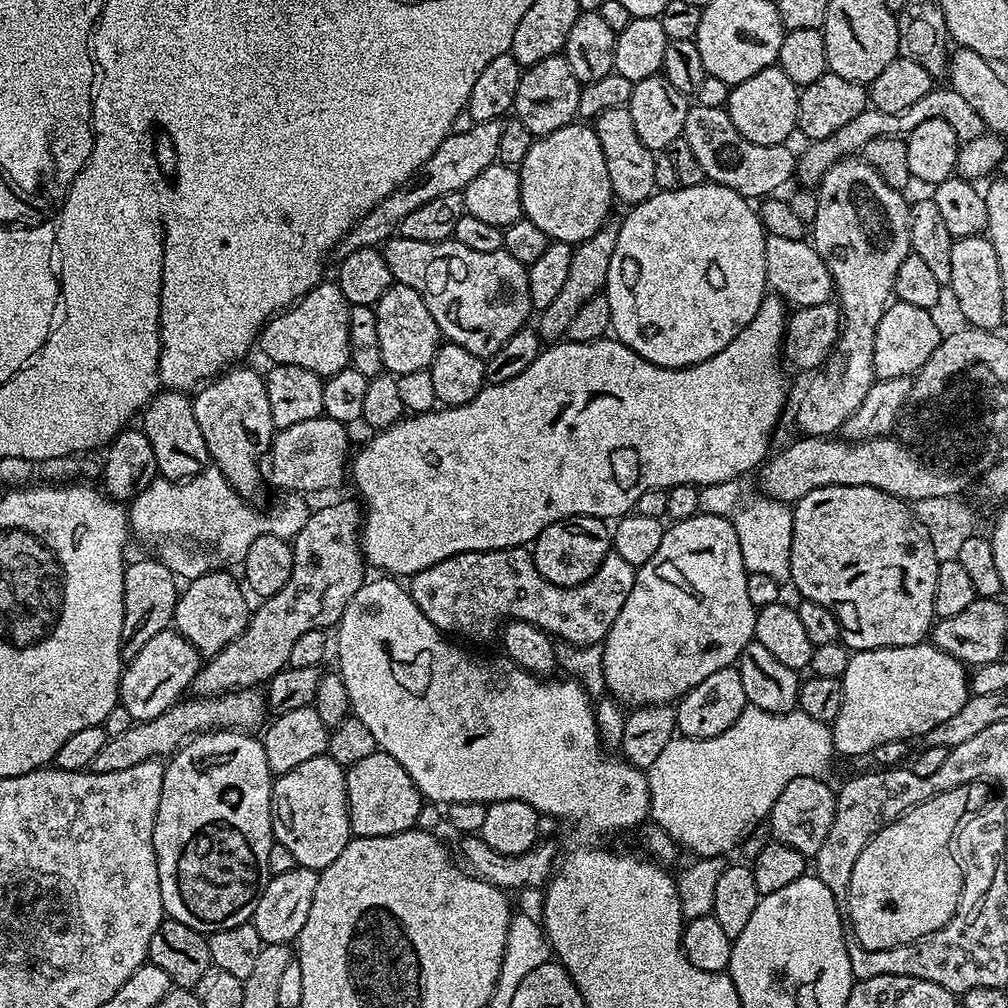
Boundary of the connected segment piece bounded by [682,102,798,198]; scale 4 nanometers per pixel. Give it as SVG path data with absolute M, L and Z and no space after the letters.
M693 103L686 114L686 126L682 137L686 146L698 158L698 166L702 166L705 177L711 183L721 184L734 190L742 197L767 198L779 193L780 187L796 174L797 153L788 149L787 143L762 146L758 142L750 142L738 134L734 122L730 118L727 107L715 108Z

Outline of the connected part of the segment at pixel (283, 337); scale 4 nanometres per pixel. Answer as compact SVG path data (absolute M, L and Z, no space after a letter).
M336 282L315 284L301 300L273 316L260 329L258 348L264 351L265 358L273 365L305 367L321 378L334 376L352 363L349 307Z

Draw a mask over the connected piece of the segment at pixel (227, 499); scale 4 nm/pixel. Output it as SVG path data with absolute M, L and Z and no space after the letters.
M209 466L197 476L191 476L189 480L165 480L163 478L152 480L146 486L146 490L142 490L127 505L128 526L135 539L137 536L140 540L149 540L156 547L155 555L174 574L186 571L192 564L192 552L188 549L188 539L205 544L208 547L209 558L216 563L213 565L217 569L224 570L232 566L228 564L243 565L246 550L250 550L254 538L274 534L274 538L282 538L289 542L296 539L298 530L306 526L310 507L308 508L307 502L304 501L307 499L301 493L285 491L282 497L284 500L277 502L273 512L259 512L252 502L237 494L234 486L226 482L224 475L215 466Z

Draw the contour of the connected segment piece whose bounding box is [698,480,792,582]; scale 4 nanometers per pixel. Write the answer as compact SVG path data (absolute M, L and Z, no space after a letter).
M727 480L721 484L706 484L700 488L700 512L727 516L738 534L742 546L742 562L749 572L770 574L770 578L784 582L790 577L790 546L792 545L792 508L781 500L755 494L747 496L740 480Z

